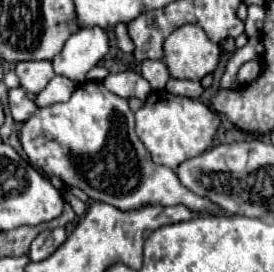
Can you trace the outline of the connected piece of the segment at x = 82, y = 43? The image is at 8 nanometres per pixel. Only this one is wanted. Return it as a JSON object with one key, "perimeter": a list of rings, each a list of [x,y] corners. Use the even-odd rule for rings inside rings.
{"perimeter":[[[84,27],[74,33],[62,53],[52,61],[54,73],[76,83],[86,81],[86,73],[108,53],[108,35],[102,27]]]}

